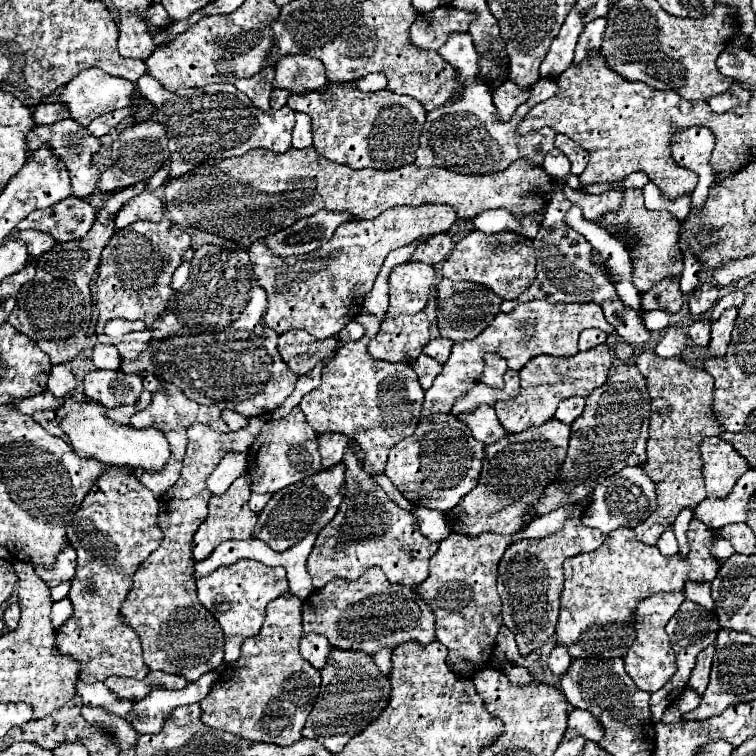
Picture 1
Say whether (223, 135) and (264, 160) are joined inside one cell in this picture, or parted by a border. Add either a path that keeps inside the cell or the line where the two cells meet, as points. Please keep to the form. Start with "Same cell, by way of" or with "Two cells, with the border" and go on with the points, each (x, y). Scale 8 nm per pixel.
Two cells, with the border (199, 167), (203, 162), (239, 157), (252, 149), (266, 148), (270, 151), (281, 153), (290, 149), (291, 146)

